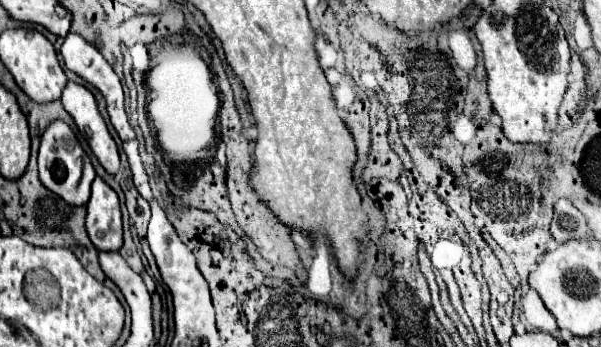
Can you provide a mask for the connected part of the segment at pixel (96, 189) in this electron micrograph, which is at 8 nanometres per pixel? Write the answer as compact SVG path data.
M100 177L92 183L92 197L86 205L86 231L98 251L122 247L122 215L118 195Z

